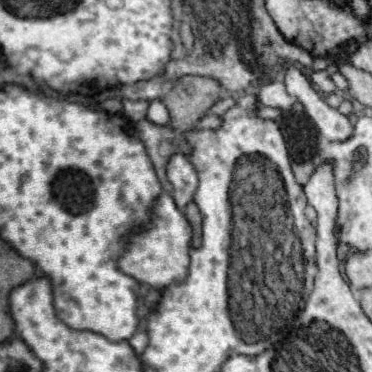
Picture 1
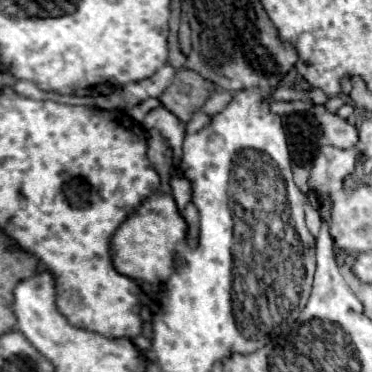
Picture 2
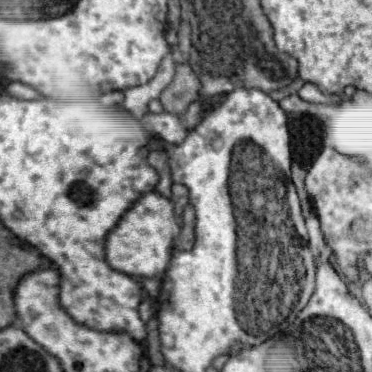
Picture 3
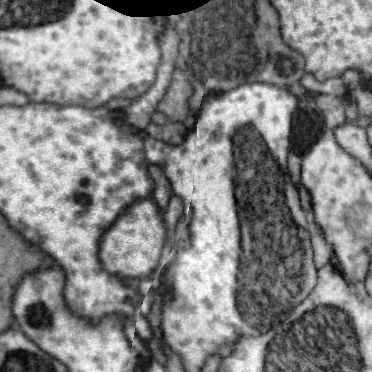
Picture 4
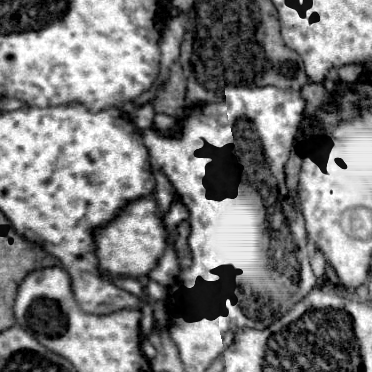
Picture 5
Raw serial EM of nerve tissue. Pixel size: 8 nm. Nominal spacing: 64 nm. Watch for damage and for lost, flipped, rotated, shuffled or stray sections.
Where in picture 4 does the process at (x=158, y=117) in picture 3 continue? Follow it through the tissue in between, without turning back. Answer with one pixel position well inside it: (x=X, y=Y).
(x=173, y=134)

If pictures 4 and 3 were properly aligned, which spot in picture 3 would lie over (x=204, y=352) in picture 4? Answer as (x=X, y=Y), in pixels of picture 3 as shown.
(x=204, y=357)

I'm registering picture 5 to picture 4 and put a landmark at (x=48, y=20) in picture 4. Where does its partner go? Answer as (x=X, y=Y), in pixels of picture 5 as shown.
(x=52, y=23)

